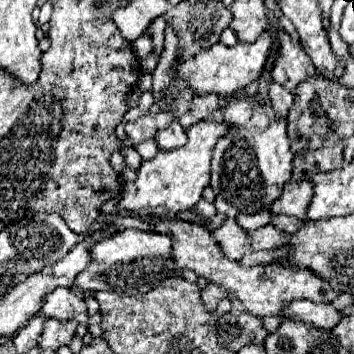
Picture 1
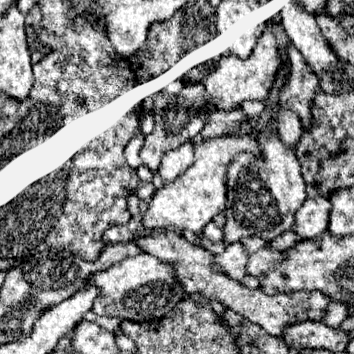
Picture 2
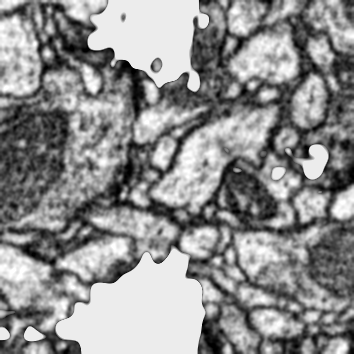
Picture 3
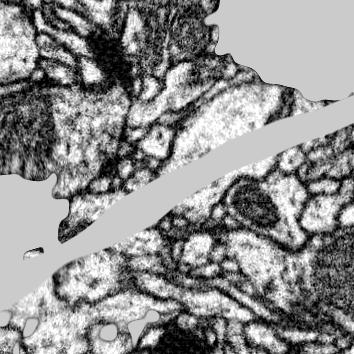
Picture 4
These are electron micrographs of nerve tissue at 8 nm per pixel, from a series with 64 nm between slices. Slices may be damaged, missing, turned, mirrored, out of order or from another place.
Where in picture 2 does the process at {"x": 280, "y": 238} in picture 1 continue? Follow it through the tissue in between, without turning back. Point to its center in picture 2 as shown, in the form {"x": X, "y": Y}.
{"x": 262, "y": 260}

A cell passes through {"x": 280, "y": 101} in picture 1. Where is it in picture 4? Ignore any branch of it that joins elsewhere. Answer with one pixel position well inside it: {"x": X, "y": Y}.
{"x": 292, "y": 158}

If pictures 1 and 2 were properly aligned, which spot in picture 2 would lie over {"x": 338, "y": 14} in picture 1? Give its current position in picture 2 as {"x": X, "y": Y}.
{"x": 333, "y": 18}

